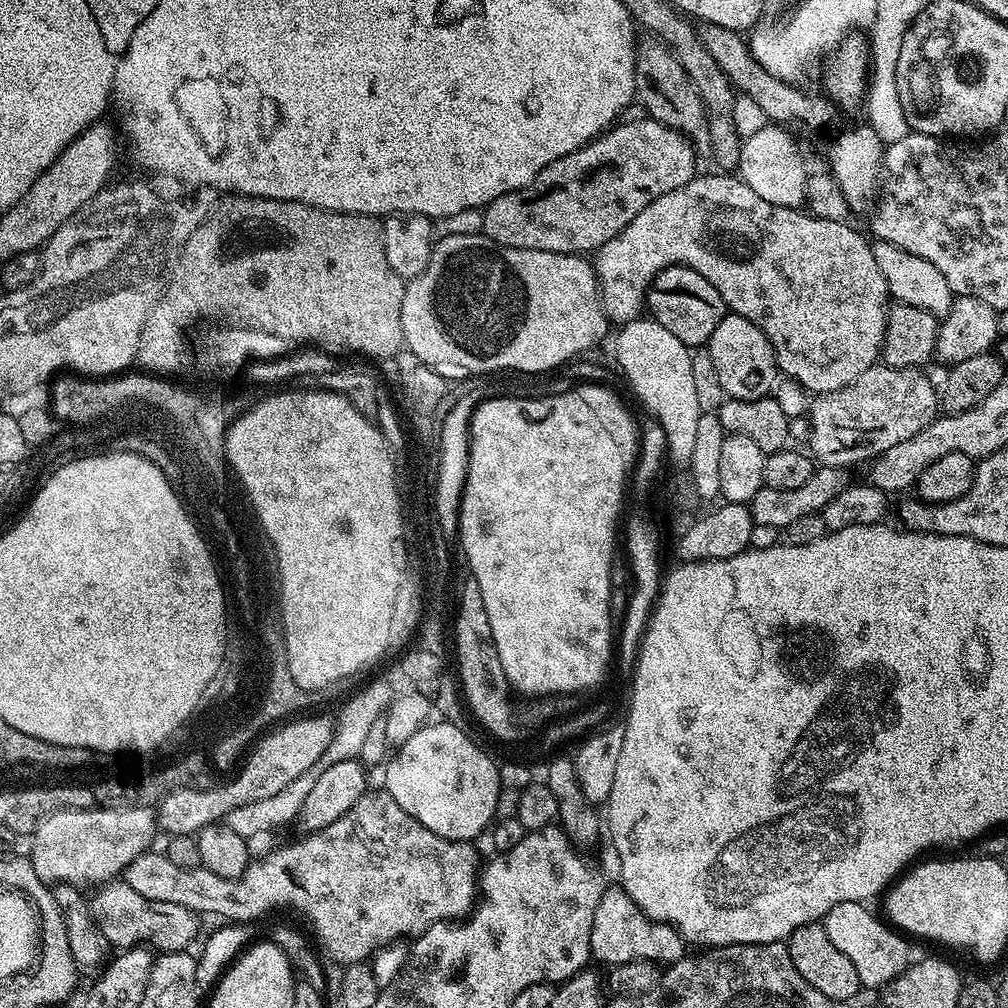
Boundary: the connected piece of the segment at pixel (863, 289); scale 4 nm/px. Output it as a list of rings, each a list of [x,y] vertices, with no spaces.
[[[697,175],[696,179],[686,182],[686,186],[678,186],[678,190],[670,190],[670,194],[662,194],[658,198],[654,198],[650,202],[650,206],[646,206],[646,210],[642,210],[618,235],[610,238],[610,242],[606,242],[594,253],[596,278],[600,281],[604,313],[608,316],[609,321],[613,325],[623,326],[629,324],[631,320],[637,319],[645,311],[646,297],[648,288],[652,285],[652,279],[662,270],[666,270],[675,264],[681,264],[690,270],[698,270],[698,274],[702,274],[702,278],[706,278],[706,282],[710,282],[710,286],[714,286],[714,290],[718,290],[718,294],[722,294],[722,302],[729,313],[754,322],[754,326],[758,326],[758,330],[762,330],[762,334],[766,334],[766,338],[772,343],[772,349],[776,355],[777,369],[783,375],[785,372],[794,383],[801,384],[806,391],[812,392],[811,394],[837,392],[846,386],[850,386],[881,359],[884,351],[886,322],[888,321],[890,297],[886,286],[886,278],[882,278],[882,270],[878,270],[878,262],[874,262],[869,237],[867,235],[864,237],[862,233],[855,232],[850,226],[851,223],[830,222],[811,215],[800,208],[787,208],[786,206],[766,202],[758,194],[754,194],[754,190],[744,183],[739,175],[716,175],[720,176]]]

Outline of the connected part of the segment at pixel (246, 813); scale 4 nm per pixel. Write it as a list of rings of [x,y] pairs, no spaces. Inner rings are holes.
[[[376,680],[366,685],[343,706],[338,718],[335,717],[331,744],[328,750],[323,752],[322,758],[314,764],[312,771],[300,775],[298,779],[292,780],[284,788],[277,789],[276,795],[271,798],[264,798],[262,802],[247,803],[246,806],[235,807],[225,817],[224,823],[228,825],[230,830],[235,830],[238,834],[242,834],[244,839],[250,840],[253,839],[252,836],[278,828],[291,819],[293,821],[299,815],[307,795],[310,794],[316,781],[316,775],[323,772],[325,768],[334,766],[336,762],[353,760],[359,757],[371,724],[380,714],[387,712],[395,696],[395,690],[393,691],[384,680]]]

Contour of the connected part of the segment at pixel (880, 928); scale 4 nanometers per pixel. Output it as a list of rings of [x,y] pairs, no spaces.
[[[838,902],[834,910],[826,913],[822,923],[826,934],[830,934],[830,942],[834,942],[834,946],[850,958],[854,970],[858,970],[861,985],[865,989],[880,990],[908,969],[909,941],[895,927],[889,926],[883,919],[880,921],[868,907],[864,902]]]

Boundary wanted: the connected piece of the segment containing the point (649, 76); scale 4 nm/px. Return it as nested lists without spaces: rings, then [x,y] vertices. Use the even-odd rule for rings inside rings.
[[[655,38],[641,39],[636,50],[636,96],[644,103],[644,108],[651,119],[662,122],[692,141],[701,157],[711,157],[710,126],[706,122],[706,106],[702,106],[702,98],[694,88],[686,70],[682,70],[682,62],[674,58],[674,54],[666,44]]]

